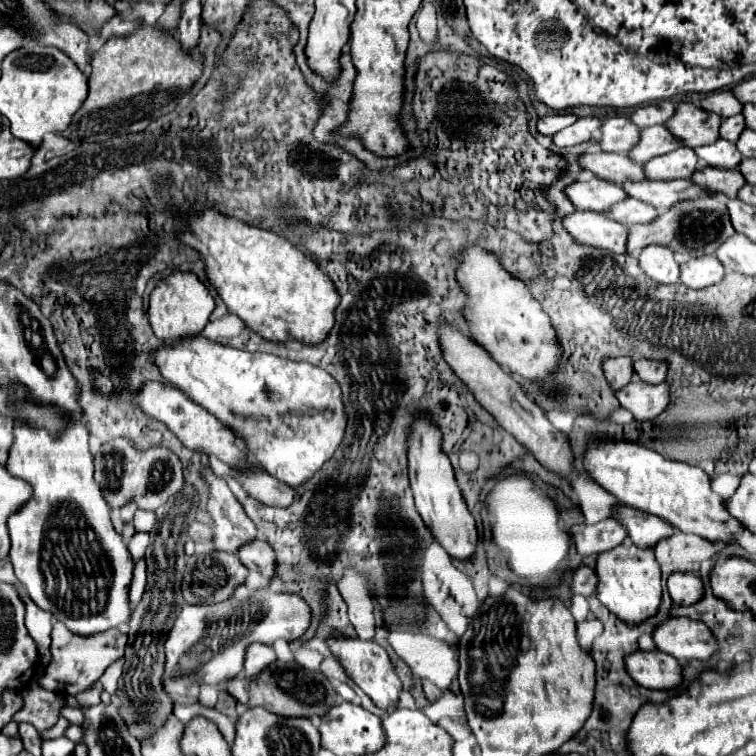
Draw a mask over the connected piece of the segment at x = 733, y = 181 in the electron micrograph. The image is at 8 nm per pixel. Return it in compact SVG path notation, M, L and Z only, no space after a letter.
M704 163L696 167L696 173L692 173L690 179L694 185L700 185L710 195L722 193L728 199L736 197L738 189L746 183L738 169L718 169L718 167L710 167Z

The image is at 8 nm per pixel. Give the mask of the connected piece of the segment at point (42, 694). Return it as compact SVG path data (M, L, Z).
M32 685L22 693L24 707L14 715L14 721L26 721L32 723L38 731L50 729L58 719L58 709L64 705L64 699L60 695L54 695L52 691L42 689L40 685Z

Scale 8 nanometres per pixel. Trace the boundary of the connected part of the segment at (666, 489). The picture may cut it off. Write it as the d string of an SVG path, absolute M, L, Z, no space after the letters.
M612 439L590 441L584 451L584 471L616 501L662 517L682 533L694 533L708 541L726 541L730 533L742 531L742 525L726 511L724 499L710 489L710 479L700 467L664 459L642 443Z

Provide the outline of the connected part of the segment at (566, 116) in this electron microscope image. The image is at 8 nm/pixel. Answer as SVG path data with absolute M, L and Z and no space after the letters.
M570 113L546 115L546 117L540 117L540 119L538 119L536 129L538 129L538 133L552 137L552 135L554 135L554 133L558 133L560 129L564 129L564 127L572 125L574 121L576 121L576 117L574 117L574 115L570 115Z

